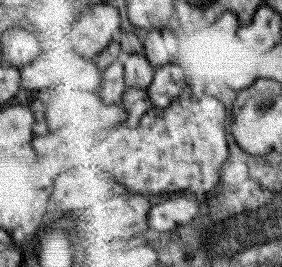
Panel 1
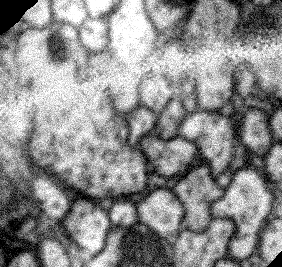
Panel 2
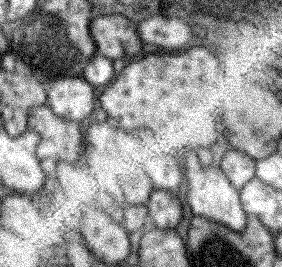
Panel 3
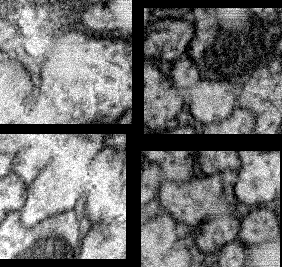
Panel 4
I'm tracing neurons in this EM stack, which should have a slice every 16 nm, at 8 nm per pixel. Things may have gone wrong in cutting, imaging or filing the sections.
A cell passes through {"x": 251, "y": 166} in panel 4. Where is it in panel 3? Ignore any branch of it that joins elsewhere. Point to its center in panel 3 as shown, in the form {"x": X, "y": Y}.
{"x": 11, "y": 159}

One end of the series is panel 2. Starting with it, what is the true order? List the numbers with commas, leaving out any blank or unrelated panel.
2, 1, 4, 3

